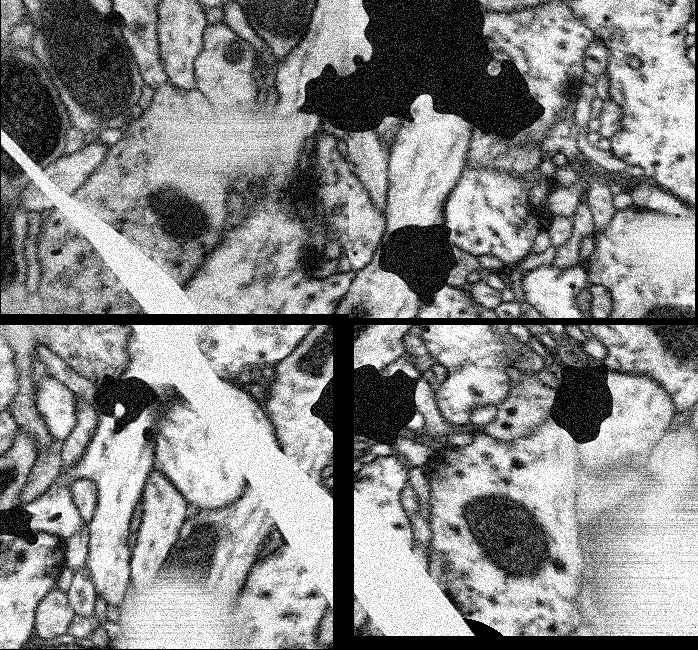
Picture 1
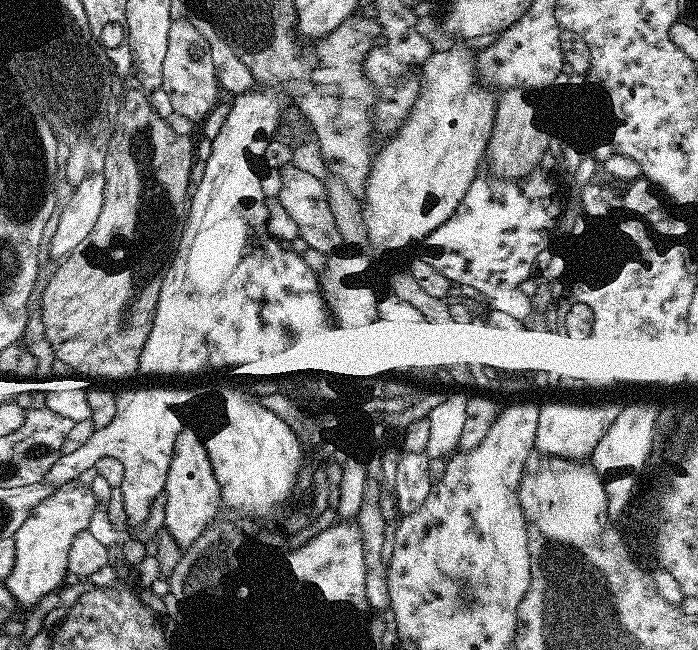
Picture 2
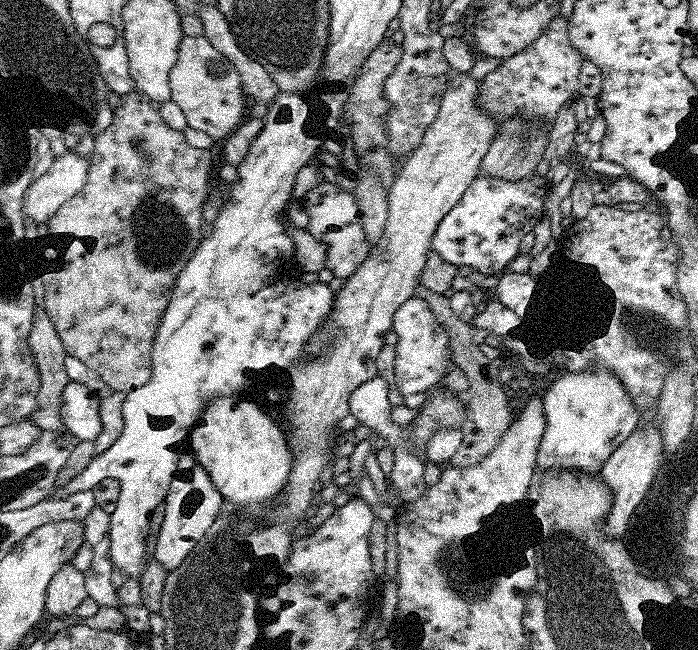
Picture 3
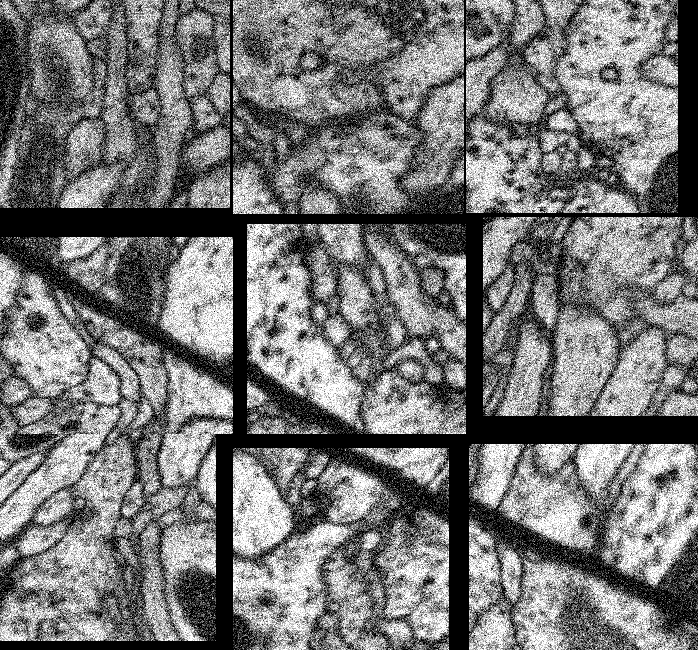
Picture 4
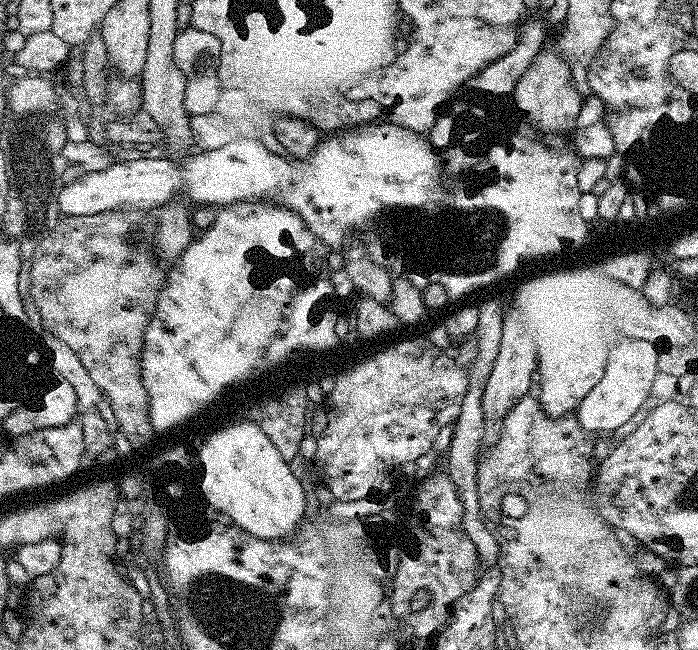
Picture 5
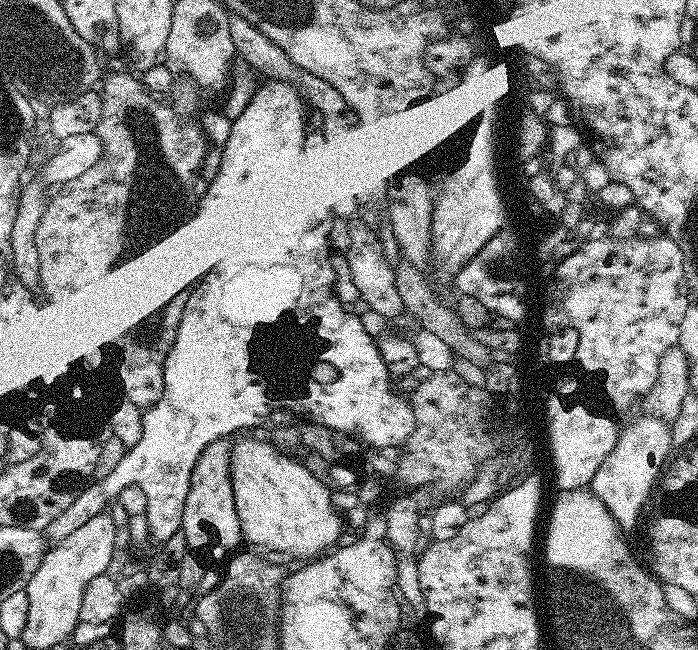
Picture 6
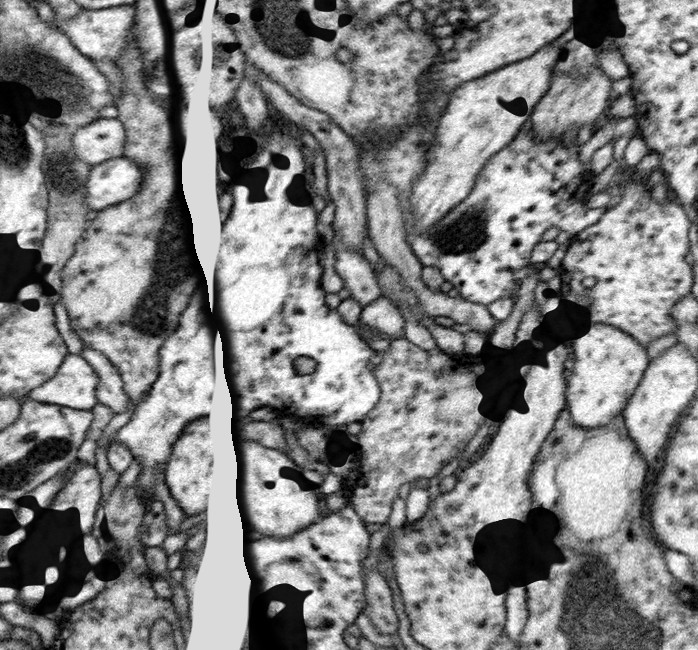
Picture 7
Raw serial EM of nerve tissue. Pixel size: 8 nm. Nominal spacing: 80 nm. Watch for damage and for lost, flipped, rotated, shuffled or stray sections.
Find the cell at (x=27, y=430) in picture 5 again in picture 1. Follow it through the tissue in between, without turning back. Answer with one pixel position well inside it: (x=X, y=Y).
(x=58, y=409)

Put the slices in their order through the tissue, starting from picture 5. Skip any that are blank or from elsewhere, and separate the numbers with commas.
5, 4, 7, 6, 2, 3, 1

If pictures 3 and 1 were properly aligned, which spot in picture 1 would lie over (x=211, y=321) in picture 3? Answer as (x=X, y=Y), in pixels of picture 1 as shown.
(x=227, y=306)

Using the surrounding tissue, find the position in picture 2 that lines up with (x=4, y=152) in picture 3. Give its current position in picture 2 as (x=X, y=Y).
(x=25, y=189)

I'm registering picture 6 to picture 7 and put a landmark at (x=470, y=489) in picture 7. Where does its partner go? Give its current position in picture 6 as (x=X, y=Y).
(x=503, y=517)

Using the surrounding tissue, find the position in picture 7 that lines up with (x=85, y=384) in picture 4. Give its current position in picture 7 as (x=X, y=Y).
(x=52, y=385)

